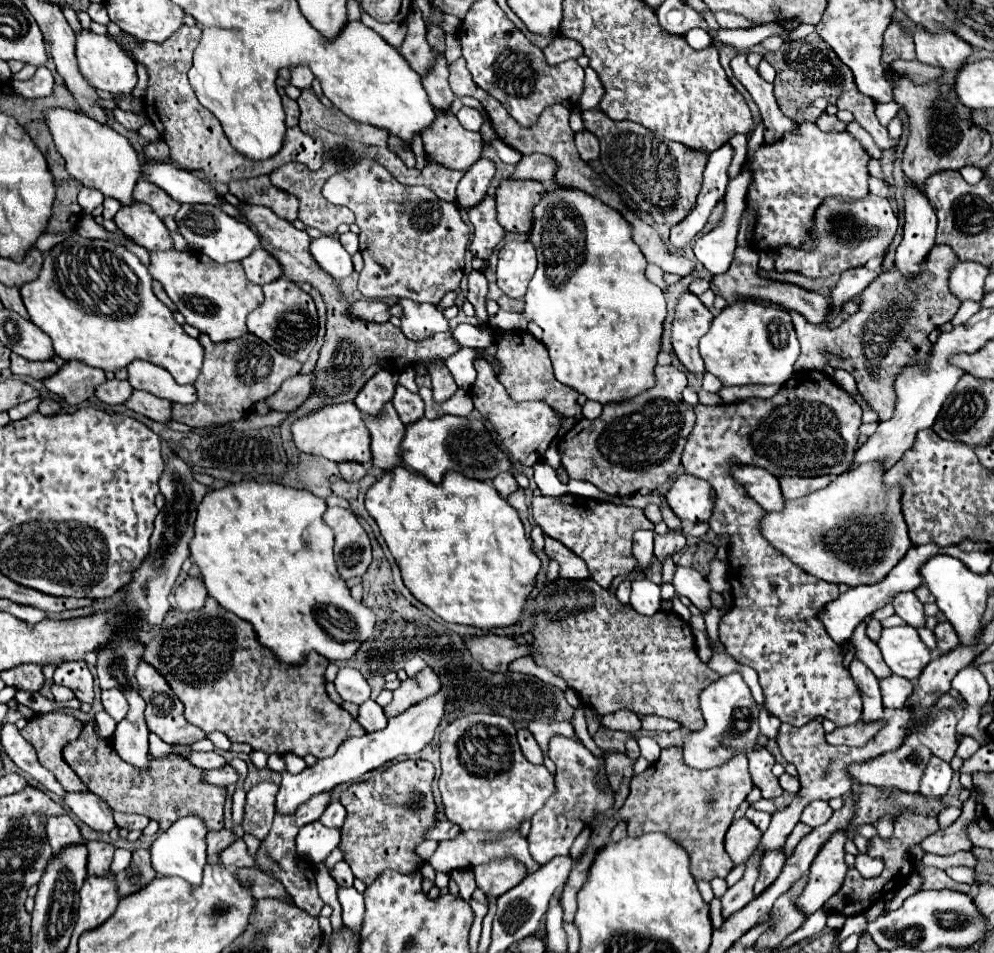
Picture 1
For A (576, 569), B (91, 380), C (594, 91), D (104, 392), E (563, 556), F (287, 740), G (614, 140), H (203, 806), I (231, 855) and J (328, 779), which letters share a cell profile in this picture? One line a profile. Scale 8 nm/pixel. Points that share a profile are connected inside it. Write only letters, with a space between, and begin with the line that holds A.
A E
B
C
D
F
G
H
I
J

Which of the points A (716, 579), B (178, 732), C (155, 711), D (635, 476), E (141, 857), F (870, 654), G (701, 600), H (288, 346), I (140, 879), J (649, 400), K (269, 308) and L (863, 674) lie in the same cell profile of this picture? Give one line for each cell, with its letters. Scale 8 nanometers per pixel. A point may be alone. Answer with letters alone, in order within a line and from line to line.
A
B C
D J
E I
F
G
H K
L

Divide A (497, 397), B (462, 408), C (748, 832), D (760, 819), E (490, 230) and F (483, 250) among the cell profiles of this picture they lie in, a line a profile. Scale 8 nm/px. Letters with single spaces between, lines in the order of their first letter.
A
B
C
D
E F

